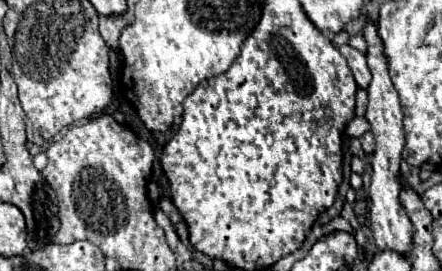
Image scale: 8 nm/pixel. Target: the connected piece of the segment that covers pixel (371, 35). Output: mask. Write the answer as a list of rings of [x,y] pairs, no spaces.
[[[368,17],[368,23],[362,29],[362,35],[368,43],[366,59],[368,69],[372,73],[372,81],[368,85],[368,107],[366,107],[366,119],[370,123],[370,131],[376,137],[376,151],[372,155],[372,185],[370,185],[370,227],[376,241],[376,247],[380,251],[396,251],[400,255],[408,255],[412,249],[412,223],[406,217],[406,211],[402,209],[398,195],[402,189],[400,183],[400,153],[404,147],[404,127],[402,127],[402,107],[398,93],[390,81],[388,75],[388,57],[384,55],[384,45],[378,37],[376,23]]]

